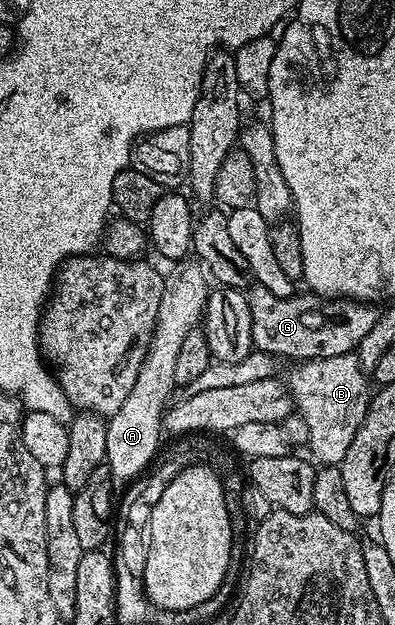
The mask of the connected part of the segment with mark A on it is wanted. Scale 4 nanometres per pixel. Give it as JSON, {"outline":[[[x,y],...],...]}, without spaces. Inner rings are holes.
{"outline":[[[180,268],[177,272],[167,273],[154,334],[150,338],[142,370],[138,370],[138,378],[134,378],[134,387],[131,388],[126,402],[122,402],[122,410],[107,417],[106,463],[112,475],[113,485],[131,484],[161,451],[160,436],[162,437],[166,405],[169,403],[168,395],[178,388],[174,378],[174,365],[178,363],[182,341],[185,340],[186,334],[190,334],[190,330],[194,330],[201,323],[204,308],[208,305],[210,284],[205,273],[200,268],[199,270]]]}

